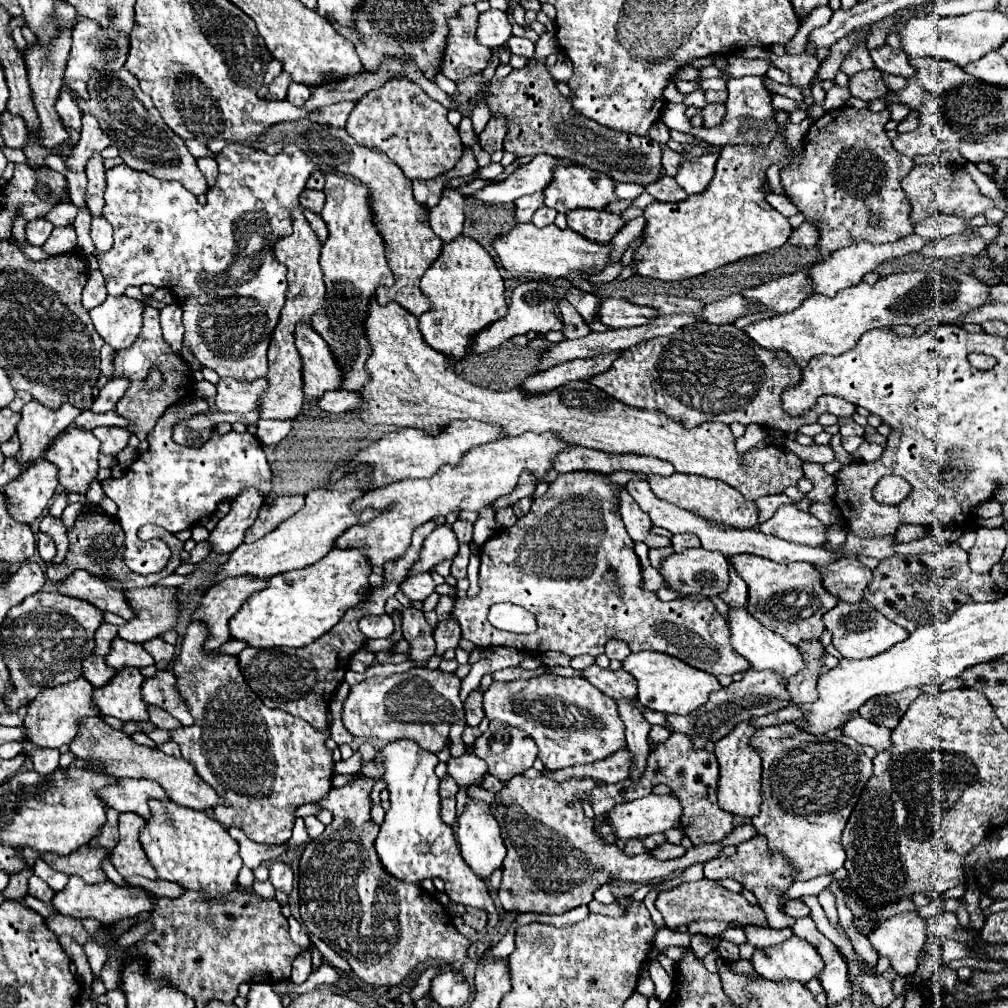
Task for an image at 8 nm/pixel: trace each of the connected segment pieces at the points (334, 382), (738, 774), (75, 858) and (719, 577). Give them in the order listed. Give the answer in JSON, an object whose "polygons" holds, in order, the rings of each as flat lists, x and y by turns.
{"polygons":[[[299,324,295,330,295,346,303,360,305,396,317,400,329,390,339,390,343,376,339,364,335,364,335,356,327,350,327,342,307,324]],[[749,720,737,724,725,738,715,744,715,756,721,768,719,778,719,806,731,814,739,816,755,816,761,804,761,756,755,748,751,748,751,736,759,728]],[[19,848,19,856,27,860,27,864,33,864,37,858,43,858,51,868,61,870,65,874,81,876,87,884,101,884,107,880,101,864,109,858,109,850,105,848,77,848,75,852,67,856,55,856,55,852,35,852,31,848]],[[691,548,669,556,661,566,663,578,683,594,719,596,729,586,729,564,719,552]]]}

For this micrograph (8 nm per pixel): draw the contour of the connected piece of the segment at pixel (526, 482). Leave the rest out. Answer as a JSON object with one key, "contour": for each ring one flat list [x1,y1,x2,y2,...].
{"contour":[[523,474,521,480,519,480,517,490,507,496,507,506,515,504,517,500,521,500,521,498,525,498,525,496,531,496,533,492,535,492,535,480,533,480,529,474]]}

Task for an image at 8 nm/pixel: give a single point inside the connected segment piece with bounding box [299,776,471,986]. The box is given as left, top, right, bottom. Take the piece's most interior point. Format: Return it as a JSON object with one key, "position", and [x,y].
{"position":[385,928]}

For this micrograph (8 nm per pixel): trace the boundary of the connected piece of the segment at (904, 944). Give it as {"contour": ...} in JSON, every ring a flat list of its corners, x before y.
{"contour":[[903,912,903,916,891,916,883,920,869,940,879,956,889,956,891,966,899,976,909,976,917,970,917,954,927,938,929,918,915,912]]}

